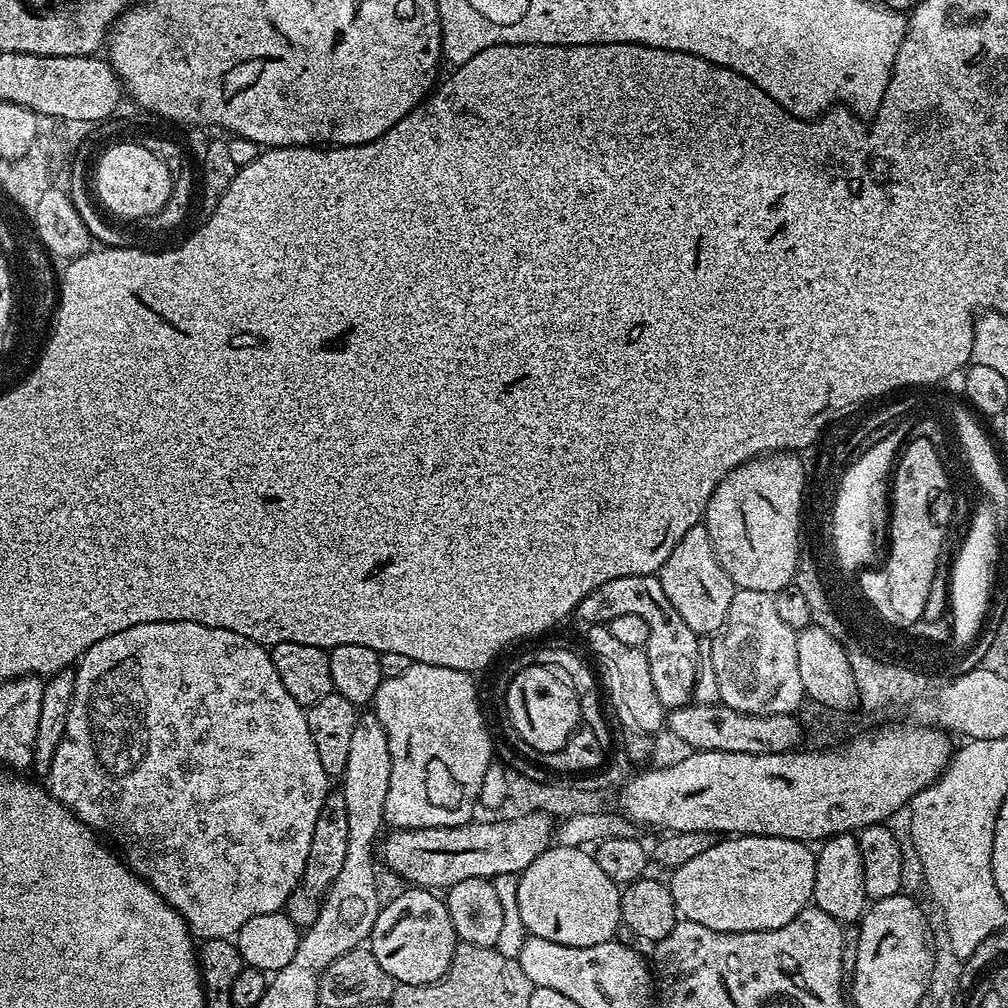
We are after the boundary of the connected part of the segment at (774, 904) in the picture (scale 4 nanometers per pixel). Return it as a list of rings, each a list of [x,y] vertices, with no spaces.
[[[773,836],[717,839],[710,850],[671,873],[676,911],[685,920],[719,932],[778,930],[809,907],[816,881],[816,852],[808,848],[805,841]]]

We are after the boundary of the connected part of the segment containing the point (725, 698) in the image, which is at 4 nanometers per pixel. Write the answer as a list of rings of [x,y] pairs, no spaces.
[[[737,588],[734,598],[730,598],[730,610],[720,631],[711,637],[714,675],[718,677],[720,703],[735,712],[749,712],[751,716],[773,716],[783,712],[792,714],[800,703],[805,703],[802,678],[798,675],[797,629],[786,626],[774,610],[772,593],[762,590]]]

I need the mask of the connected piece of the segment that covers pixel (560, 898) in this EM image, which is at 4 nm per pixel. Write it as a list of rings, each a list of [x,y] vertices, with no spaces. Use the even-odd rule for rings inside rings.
[[[549,846],[518,876],[518,914],[522,918],[525,933],[561,946],[588,947],[611,941],[615,928],[621,922],[621,895],[621,889],[610,878],[606,878],[606,873],[598,866],[595,855],[583,847]]]

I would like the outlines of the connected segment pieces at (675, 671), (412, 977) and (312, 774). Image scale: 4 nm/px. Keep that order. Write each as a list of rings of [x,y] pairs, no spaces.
[[[659,575],[627,576],[614,578],[598,586],[576,607],[575,615],[591,621],[592,612],[601,612],[601,617],[611,618],[618,614],[638,614],[646,622],[648,637],[644,653],[650,662],[650,678],[654,682],[654,691],[658,693],[658,702],[666,710],[681,708],[684,704],[693,703],[694,682],[698,670],[698,642],[697,636],[686,621],[674,610],[670,598],[662,591],[662,582]]]
[[[415,886],[405,889],[405,892],[398,893],[389,904],[387,901],[381,907],[378,922],[374,922],[370,937],[370,950],[378,966],[382,966],[382,970],[386,970],[386,974],[390,974],[397,984],[429,984],[446,974],[456,953],[458,939],[445,901],[435,891]]]
[[[146,622],[146,623],[145,623],[145,624],[135,624],[135,625],[134,625],[134,626],[130,626],[130,627],[129,627],[129,628],[127,628],[127,629],[126,629],[126,630],[122,630],[122,631],[121,631],[121,632],[115,632],[115,633],[114,633],[114,634],[110,634],[110,635],[109,635],[109,636],[107,636],[107,637],[106,637],[106,638],[102,638],[102,639],[101,639],[101,640],[100,640],[100,641],[99,641],[99,642],[97,642],[97,644],[95,644],[95,645],[94,645],[94,646],[90,646],[90,647],[89,647],[89,648],[88,648],[88,649],[87,649],[87,650],[86,650],[86,651],[85,651],[85,652],[84,652],[84,654],[83,654],[83,656],[81,656],[81,657],[80,657],[80,659],[79,659],[79,661],[78,661],[78,663],[77,663],[77,664],[76,664],[76,665],[75,665],[75,668],[74,668],[74,671],[75,671],[75,673],[76,673],[76,689],[75,689],[75,690],[74,690],[74,702],[73,702],[73,703],[72,703],[72,705],[71,705],[71,706],[70,706],[70,714],[69,714],[69,715],[68,715],[68,717],[67,717],[67,718],[66,718],[66,734],[62,734],[62,742],[58,742],[58,750],[57,750],[57,751],[56,751],[56,753],[55,753],[55,754],[54,754],[54,762],[53,762],[53,763],[52,763],[52,765],[51,765],[51,766],[50,766],[50,770],[49,770],[49,771],[48,771],[48,775],[47,775],[47,777],[46,777],[46,787],[47,787],[47,789],[48,789],[48,791],[49,791],[49,792],[51,792],[51,793],[52,793],[52,796],[53,796],[53,798],[55,798],[55,800],[57,800],[57,802],[59,802],[59,803],[60,803],[60,804],[61,804],[61,805],[62,805],[62,807],[63,807],[63,808],[69,808],[69,810],[70,810],[70,811],[71,811],[71,812],[72,812],[72,813],[74,813],[74,814],[75,814],[75,816],[76,816],[76,817],[78,817],[78,818],[79,818],[79,820],[80,820],[80,821],[82,821],[82,823],[84,823],[84,824],[85,824],[85,826],[87,826],[87,827],[88,827],[88,828],[90,828],[90,829],[92,829],[92,831],[93,831],[93,832],[95,832],[95,833],[97,833],[97,834],[103,834],[103,835],[104,835],[104,836],[105,836],[105,837],[107,837],[107,836],[106,836],[106,835],[108,835],[108,836],[109,836],[109,838],[110,838],[110,839],[112,839],[112,840],[117,840],[117,842],[118,842],[118,843],[120,843],[120,844],[121,844],[121,846],[122,846],[122,847],[124,847],[124,848],[125,848],[125,852],[122,852],[122,856],[123,856],[123,859],[124,859],[124,860],[125,860],[125,861],[126,861],[126,863],[127,863],[127,865],[128,865],[128,867],[129,867],[129,868],[131,868],[131,869],[132,869],[132,871],[133,871],[133,872],[135,872],[135,873],[136,873],[136,875],[137,875],[137,876],[139,876],[139,877],[140,877],[140,879],[142,879],[142,880],[146,880],[146,881],[147,881],[147,882],[148,882],[148,885],[149,885],[149,886],[150,886],[150,887],[152,887],[152,889],[153,889],[153,890],[154,890],[154,891],[156,891],[156,893],[158,893],[158,894],[159,894],[159,895],[160,895],[160,897],[161,897],[161,898],[162,898],[162,899],[164,899],[164,900],[165,900],[165,902],[167,902],[167,903],[168,903],[168,905],[170,905],[170,906],[171,906],[171,908],[173,908],[173,909],[174,909],[174,910],[175,910],[175,911],[176,911],[176,913],[178,913],[178,914],[179,914],[179,915],[180,915],[180,917],[182,917],[182,918],[183,918],[183,919],[184,919],[184,920],[185,920],[185,922],[187,922],[187,923],[188,923],[188,930],[189,930],[189,932],[191,932],[191,933],[192,933],[192,935],[193,935],[193,937],[196,937],[196,938],[199,938],[199,939],[200,939],[200,940],[201,940],[201,941],[205,941],[205,940],[227,940],[227,939],[229,939],[229,938],[232,938],[232,937],[235,937],[235,934],[236,934],[236,932],[237,932],[237,931],[238,931],[238,930],[242,930],[242,926],[246,926],[246,922],[250,922],[250,918],[258,918],[258,914],[270,914],[270,913],[271,913],[271,912],[279,912],[279,911],[281,911],[281,909],[283,909],[283,908],[284,908],[284,907],[285,907],[285,904],[286,904],[286,902],[287,902],[287,900],[288,900],[288,899],[289,899],[289,898],[290,898],[290,896],[291,896],[291,894],[292,894],[292,892],[294,892],[294,891],[295,891],[295,889],[296,889],[296,888],[297,888],[297,887],[298,887],[298,886],[299,886],[299,884],[300,884],[300,880],[301,880],[301,879],[302,879],[302,878],[303,878],[303,870],[305,870],[305,869],[306,869],[306,858],[307,858],[307,855],[308,855],[308,853],[309,853],[309,849],[310,849],[310,840],[311,840],[311,838],[312,838],[312,837],[313,837],[313,833],[314,833],[314,824],[315,824],[315,823],[316,823],[316,821],[317,821],[317,819],[318,819],[318,816],[319,816],[319,811],[320,811],[320,810],[322,810],[322,806],[323,806],[323,802],[324,802],[324,799],[326,799],[326,797],[327,797],[327,796],[328,796],[328,794],[329,794],[329,793],[330,793],[330,786],[328,786],[328,784],[330,784],[330,778],[329,778],[329,776],[328,776],[328,775],[327,775],[327,774],[326,774],[326,770],[322,770],[322,762],[321,762],[321,760],[320,760],[320,759],[318,759],[318,750],[314,750],[314,738],[310,738],[310,726],[309,726],[309,725],[308,725],[308,713],[307,713],[307,711],[305,711],[305,709],[304,709],[304,708],[303,708],[303,707],[302,707],[302,705],[300,705],[300,704],[299,704],[299,703],[298,703],[298,702],[294,702],[294,698],[290,698],[290,694],[289,694],[289,693],[288,693],[288,692],[287,692],[287,691],[286,691],[286,686],[282,686],[282,678],[278,678],[278,670],[274,670],[274,662],[273,662],[273,661],[272,661],[272,654],[271,654],[271,651],[269,651],[269,649],[268,649],[268,648],[267,648],[267,647],[265,647],[265,645],[262,645],[262,644],[259,644],[259,643],[258,643],[258,642],[254,642],[254,641],[253,641],[253,640],[251,640],[251,639],[250,639],[250,638],[246,638],[246,637],[245,637],[245,636],[243,636],[243,635],[242,635],[242,634],[238,634],[238,633],[237,633],[237,632],[235,632],[235,631],[234,631],[234,630],[222,630],[222,629],[221,629],[221,628],[215,628],[215,627],[214,627],[214,626],[202,626],[202,625],[201,625],[201,624],[199,624],[199,623],[198,623],[198,622]]]

